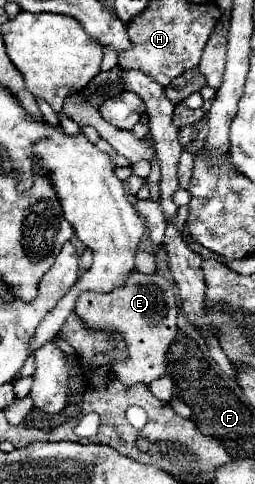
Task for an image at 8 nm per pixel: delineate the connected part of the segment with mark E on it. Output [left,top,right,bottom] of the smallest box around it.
[76,272,178,386]

